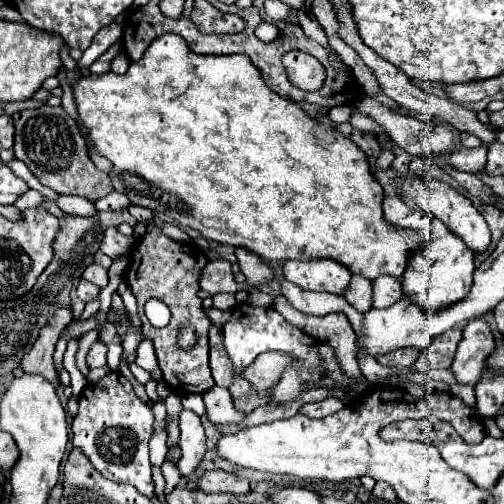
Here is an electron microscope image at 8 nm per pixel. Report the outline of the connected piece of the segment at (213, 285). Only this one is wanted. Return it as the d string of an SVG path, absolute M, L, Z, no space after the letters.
M211 261L201 271L201 289L209 295L215 293L235 293L239 285L233 279L231 263L227 261Z

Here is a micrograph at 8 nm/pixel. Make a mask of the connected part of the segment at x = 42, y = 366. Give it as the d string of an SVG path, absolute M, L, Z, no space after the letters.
M61 307L53 313L49 323L39 331L39 337L33 343L31 351L25 353L21 359L21 369L25 373L45 375L45 379L49 379L55 387L61 385L57 371L55 371L55 365L53 365L53 353L55 353L55 345L59 341L59 335L63 333L63 329L71 321L73 321L73 313L69 307Z

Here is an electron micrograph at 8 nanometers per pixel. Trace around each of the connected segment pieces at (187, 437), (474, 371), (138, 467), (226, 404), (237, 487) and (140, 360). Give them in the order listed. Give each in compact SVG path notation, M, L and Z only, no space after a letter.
M187 409L181 411L179 429L181 429L181 439L179 439L181 463L177 467L179 467L181 475L187 477L203 461L207 445L205 445L205 433L201 427L201 419L193 411L187 411Z
M475 319L469 321L469 325L463 329L463 339L457 347L451 371L457 383L475 387L481 379L485 359L489 351L493 351L493 335L489 331L489 325Z
M109 371L97 383L87 383L79 397L79 413L73 419L73 447L107 479L133 485L145 497L153 497L149 463L149 437L153 435L153 411L141 403L131 383L121 373Z
M211 387L203 393L203 401L207 405L207 417L211 423L239 423L245 419L243 413L235 411L231 393L225 387Z
M207 471L201 479L199 479L199 487L205 493L249 493L249 481L237 477L235 473L227 473L227 471Z
M143 339L141 345L138 345L135 363L145 371L149 371L155 381L161 381L161 369L157 365L157 357L155 357L151 339Z

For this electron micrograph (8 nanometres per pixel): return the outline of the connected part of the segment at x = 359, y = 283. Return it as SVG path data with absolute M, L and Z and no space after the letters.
M353 275L353 283L349 285L349 291L345 291L345 299L359 313L369 311L371 309L371 283L369 283L369 279L365 279L361 275Z

